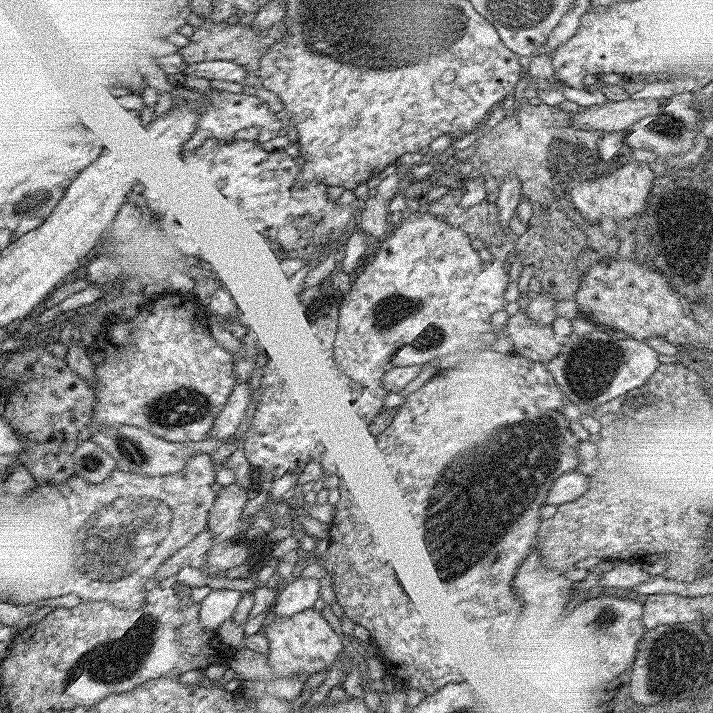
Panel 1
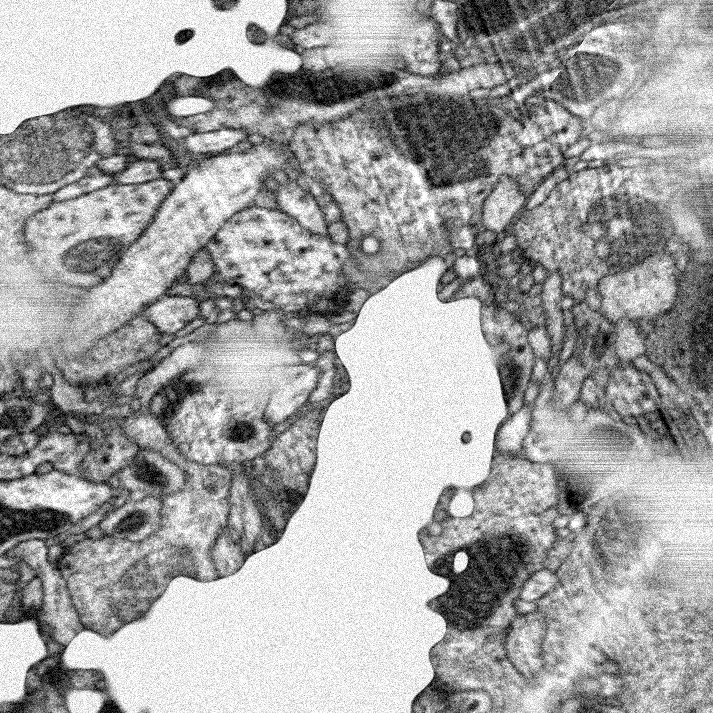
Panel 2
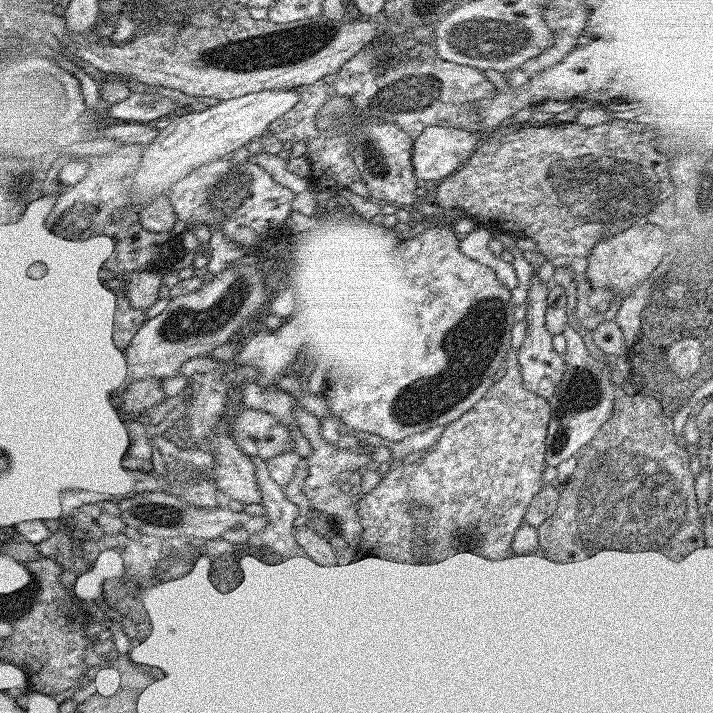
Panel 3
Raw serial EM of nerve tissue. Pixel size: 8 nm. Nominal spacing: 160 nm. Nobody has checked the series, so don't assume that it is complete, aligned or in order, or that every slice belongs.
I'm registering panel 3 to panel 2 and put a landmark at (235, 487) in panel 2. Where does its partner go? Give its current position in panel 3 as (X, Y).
(236, 484)

